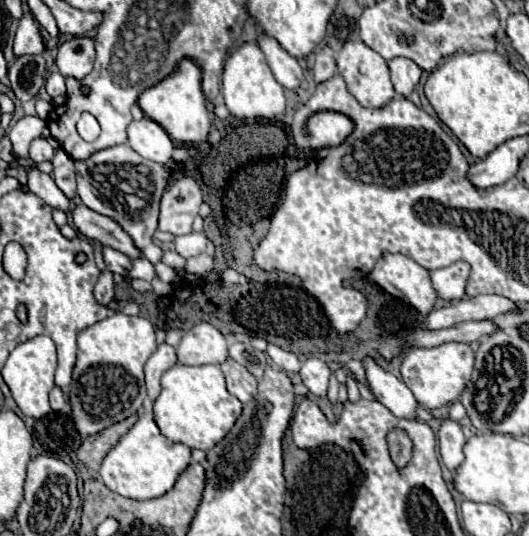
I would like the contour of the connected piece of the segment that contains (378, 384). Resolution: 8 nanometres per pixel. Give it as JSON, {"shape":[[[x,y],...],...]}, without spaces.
{"shape":[[[367,357],[363,361],[363,367],[367,371],[369,387],[379,403],[383,403],[397,417],[417,419],[419,403],[411,389],[401,379],[379,367],[379,363],[373,357]]]}

